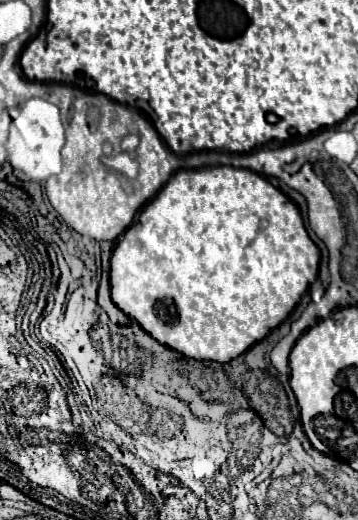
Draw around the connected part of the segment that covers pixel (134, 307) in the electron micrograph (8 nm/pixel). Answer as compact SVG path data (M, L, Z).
M209 166L197 170L179 170L161 190L159 194L141 210L139 220L129 226L129 230L117 240L113 256L111 256L111 298L119 310L123 310L129 318L133 318L147 334L151 334L163 346L181 352L187 358L195 360L213 360L213 362L229 362L249 350L253 344L261 342L275 330L295 308L303 292L317 280L319 270L319 250L311 242L299 208L273 184L269 184L257 172L233 166Z

